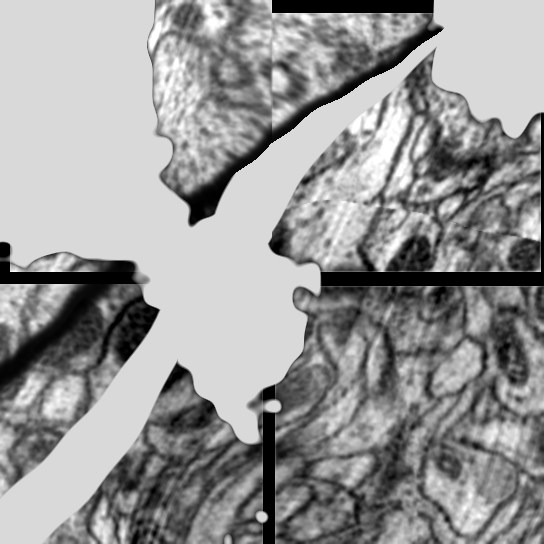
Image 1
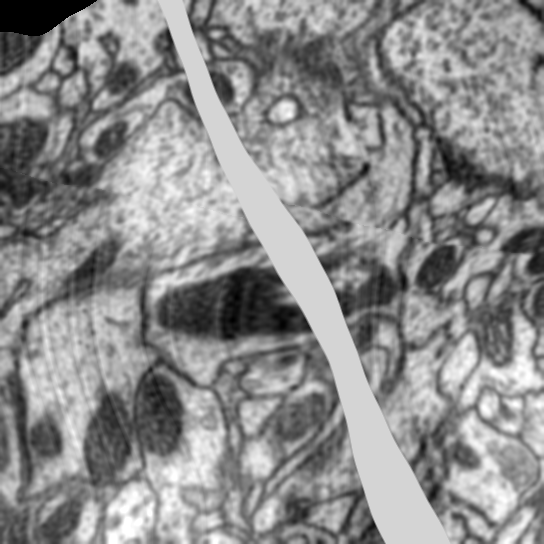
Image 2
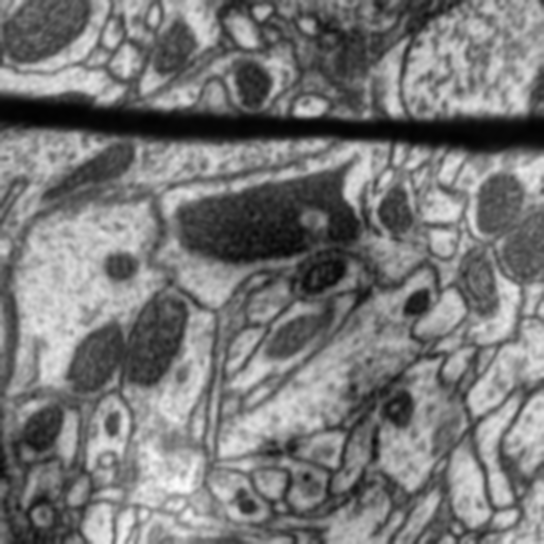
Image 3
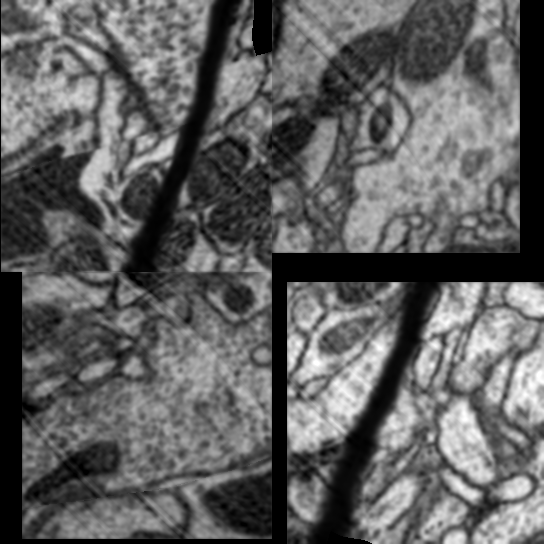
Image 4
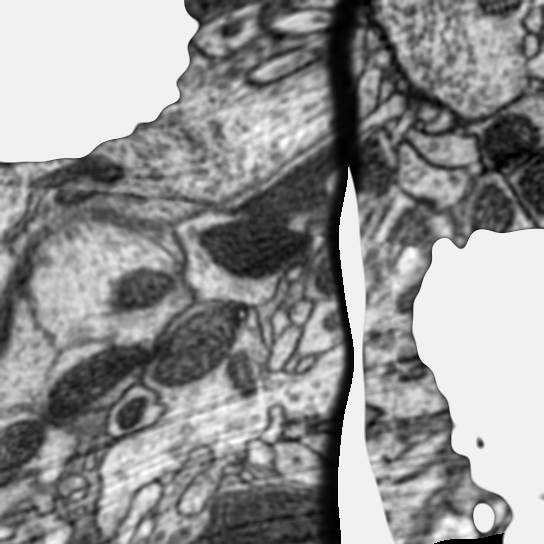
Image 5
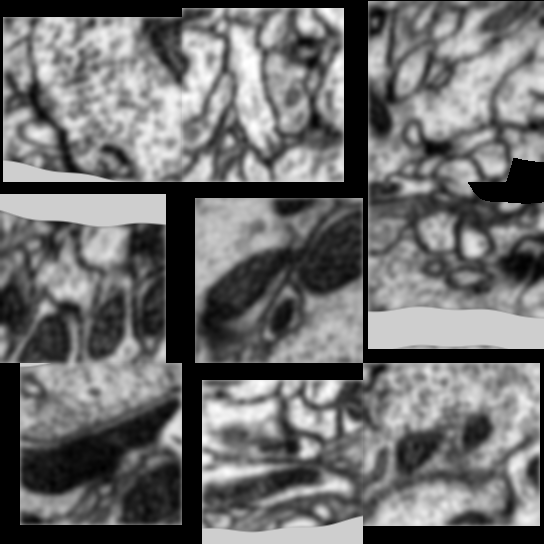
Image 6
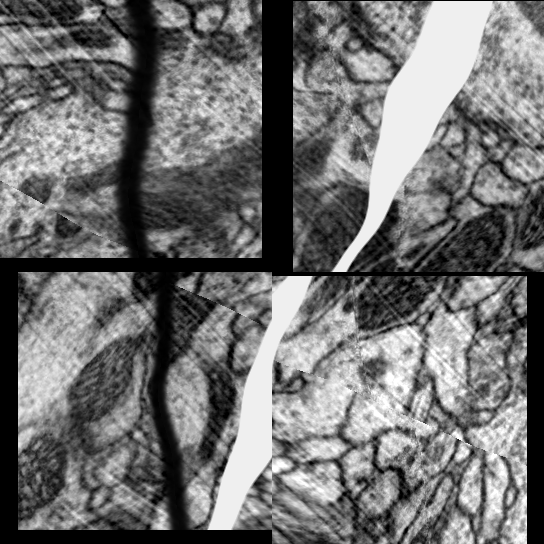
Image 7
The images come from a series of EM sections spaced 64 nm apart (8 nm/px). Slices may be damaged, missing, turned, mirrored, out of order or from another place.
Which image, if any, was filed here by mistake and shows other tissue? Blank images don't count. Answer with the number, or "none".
none

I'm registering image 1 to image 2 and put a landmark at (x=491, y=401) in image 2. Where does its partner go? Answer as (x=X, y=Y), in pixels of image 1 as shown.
(x=491, y=413)

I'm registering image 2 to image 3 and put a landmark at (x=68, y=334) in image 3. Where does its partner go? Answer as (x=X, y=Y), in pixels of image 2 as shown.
(x=73, y=426)

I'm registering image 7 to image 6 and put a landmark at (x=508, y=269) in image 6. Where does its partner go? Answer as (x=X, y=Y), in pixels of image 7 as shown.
(x=253, y=34)

